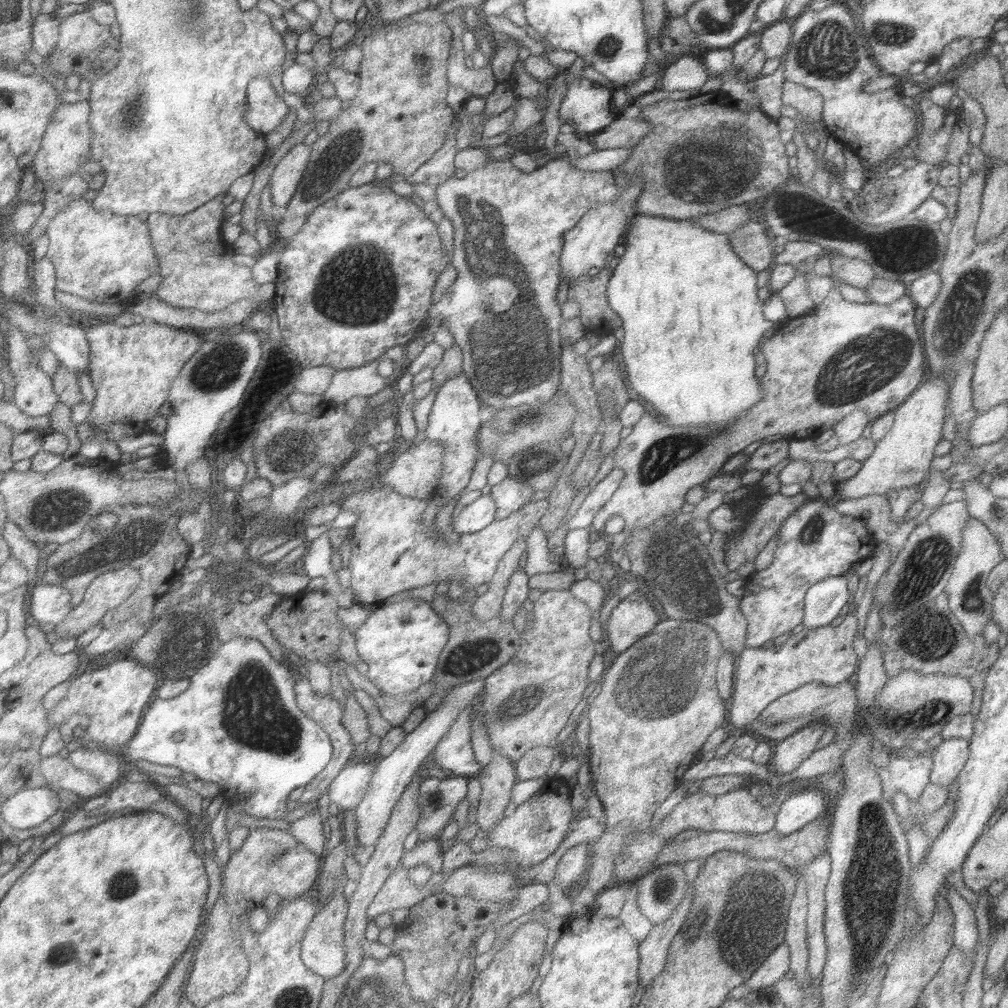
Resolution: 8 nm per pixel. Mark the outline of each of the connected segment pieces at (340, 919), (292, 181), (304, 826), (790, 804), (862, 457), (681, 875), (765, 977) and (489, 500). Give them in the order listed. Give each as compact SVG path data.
M341 876L339 880L339 890L333 894L333 900L329 900L321 912L315 916L315 922L311 924L311 930L305 932L305 938L301 942L301 960L305 960L305 964L325 976L327 980L339 976L345 968L347 968L347 938L345 938L345 924L349 920L349 902L343 898L343 888L345 888L345 882L349 878L347 876Z
M301 142L295 144L291 152L279 162L271 180L271 190L273 190L273 200L281 210L287 208L295 198L295 192L299 190L299 184L305 178L311 158L313 158L313 146Z
M317 810L293 824L287 826L287 830L297 838L297 842L307 844L311 852L317 856L327 858L327 836L325 836L325 822L323 822L323 812Z
M805 788L799 792L793 792L783 804L779 804L779 812L775 818L773 830L779 834L791 834L811 820L821 818L823 810L829 810L831 804L825 798L825 794L817 788Z
M859 438L847 446L837 446L835 450L815 450L813 440L789 440L789 460L807 460L807 462L833 462L837 464L843 458L853 458L865 462L875 452L875 442L871 438Z
M681 864L657 866L635 884L639 886L639 908L651 920L651 926L671 920L687 896L687 874Z
M781 944L777 946L767 960L749 976L747 982L743 982L745 988L749 990L769 990L775 982L779 982L787 972L791 970L791 960L789 960L789 946Z
M483 496L479 500L475 500L473 504L469 504L461 516L457 516L457 520L453 520L451 530L455 530L459 536L461 534L475 534L475 532L483 532L487 526L495 524L497 520L497 500L493 496Z

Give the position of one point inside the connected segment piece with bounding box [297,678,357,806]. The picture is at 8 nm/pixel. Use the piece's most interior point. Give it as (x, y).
(326, 711)

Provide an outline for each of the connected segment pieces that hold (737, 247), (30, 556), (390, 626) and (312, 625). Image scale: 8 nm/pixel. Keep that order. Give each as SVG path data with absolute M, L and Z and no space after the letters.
M751 220L743 228L727 234L731 238L733 252L755 272L773 266L773 238L767 236L765 224L761 220Z
M7 520L5 538L7 538L7 542L11 544L13 558L19 558L21 562L27 564L27 568L29 568L29 572L31 572L29 584L35 586L35 584L33 584L33 578L37 578L39 558L41 558L41 552L43 552L43 550L39 550L39 548L37 548L37 542L31 540L31 538L27 536L27 532L25 532L19 524L15 524L13 520Z
M403 600L381 604L365 624L355 630L355 636L359 654L363 656L363 662L369 664L369 680L381 688L385 696L395 696L399 700L419 686L433 682L443 650L451 640L451 628L433 604L423 600Z
M303 590L297 596L291 596L283 600L267 618L267 624L271 632L281 640L281 644L301 658L319 660L323 664L339 662L341 660L341 644L343 644L343 630L345 624L339 618L339 602L335 596L329 596L327 592L311 592Z

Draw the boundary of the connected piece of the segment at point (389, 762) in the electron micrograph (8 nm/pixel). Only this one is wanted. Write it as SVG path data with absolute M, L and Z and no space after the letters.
M471 680L471 682L459 684L457 688L453 688L443 698L443 702L439 704L439 708L435 712L429 712L427 718L423 720L423 724L415 732L411 732L407 736L407 740L391 756L383 758L383 762L379 764L375 776L371 778L371 790L367 792L367 796L363 798L363 802L357 806L357 820L359 820L359 824L355 828L357 828L359 844L363 844L363 848L377 846L379 840L383 840L383 832L391 824L391 816L393 816L397 804L403 800L403 794L407 792L407 788L411 786L411 782L415 780L415 776L421 772L421 768L429 766L431 754L437 750L439 742L451 732L451 728L455 726L457 718L461 718L461 712L467 710L471 706L471 702L483 690L487 690L487 680Z

